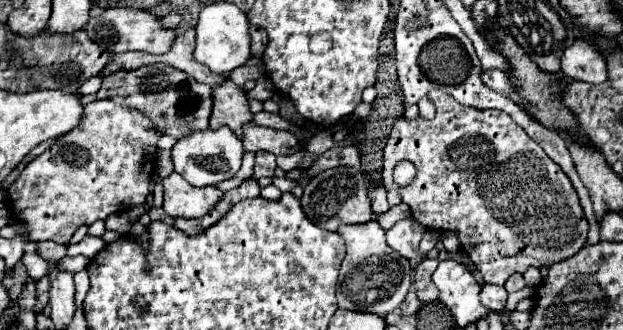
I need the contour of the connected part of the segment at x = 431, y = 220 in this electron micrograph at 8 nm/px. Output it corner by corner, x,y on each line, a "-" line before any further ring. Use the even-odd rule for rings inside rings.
433,89
429,93
429,99
435,103
435,109
437,109
437,115
435,119
427,121
423,117
417,117
413,121
409,119
397,119
395,121
395,127
391,129
391,135
387,139
387,145
385,145
385,165
383,165
383,185
385,189
397,189
403,197
403,203
407,203
411,207
411,213
413,213
413,219
417,223
421,223
423,227
427,229
439,229
439,231
451,231
459,237
461,241
461,247
465,249
465,253
469,255
469,259
475,263
477,271
483,275
485,283
493,283
493,285
505,285
505,281
513,275
513,273
525,273
529,267
551,267
553,263
559,263
563,259
569,259
573,255
577,255
583,245
587,243
587,233
589,233
589,223
583,215
583,209
581,209
581,203
579,203
579,197
577,197
577,191
575,187
571,185
571,181
567,179
567,175
561,171
559,165
551,163
551,159
547,159
547,153
539,147
539,143
535,143
517,123
513,123
509,119
509,115
503,115
503,111
477,111
477,109
471,109
471,107
465,107
461,103
457,103
449,93
445,91
439,91
439,89
-
399,161
411,161
415,167
417,167
417,175
413,177
413,181
407,185
407,187
397,187
395,181
393,181
393,169

